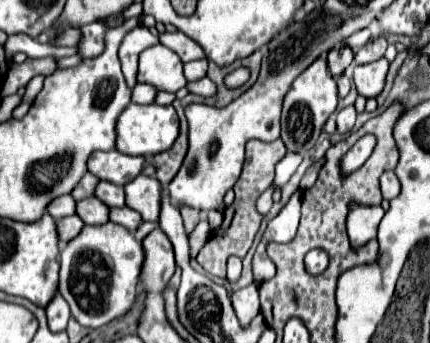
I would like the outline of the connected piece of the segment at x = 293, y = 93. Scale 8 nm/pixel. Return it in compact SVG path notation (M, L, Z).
M317 58L305 72L301 72L295 82L291 84L291 90L285 96L283 102L283 114L281 114L281 138L283 144L287 146L289 152L297 152L297 154L305 154L309 152L327 118L335 112L337 108L337 84L335 78L331 76L329 68L327 68L327 60L325 58Z

